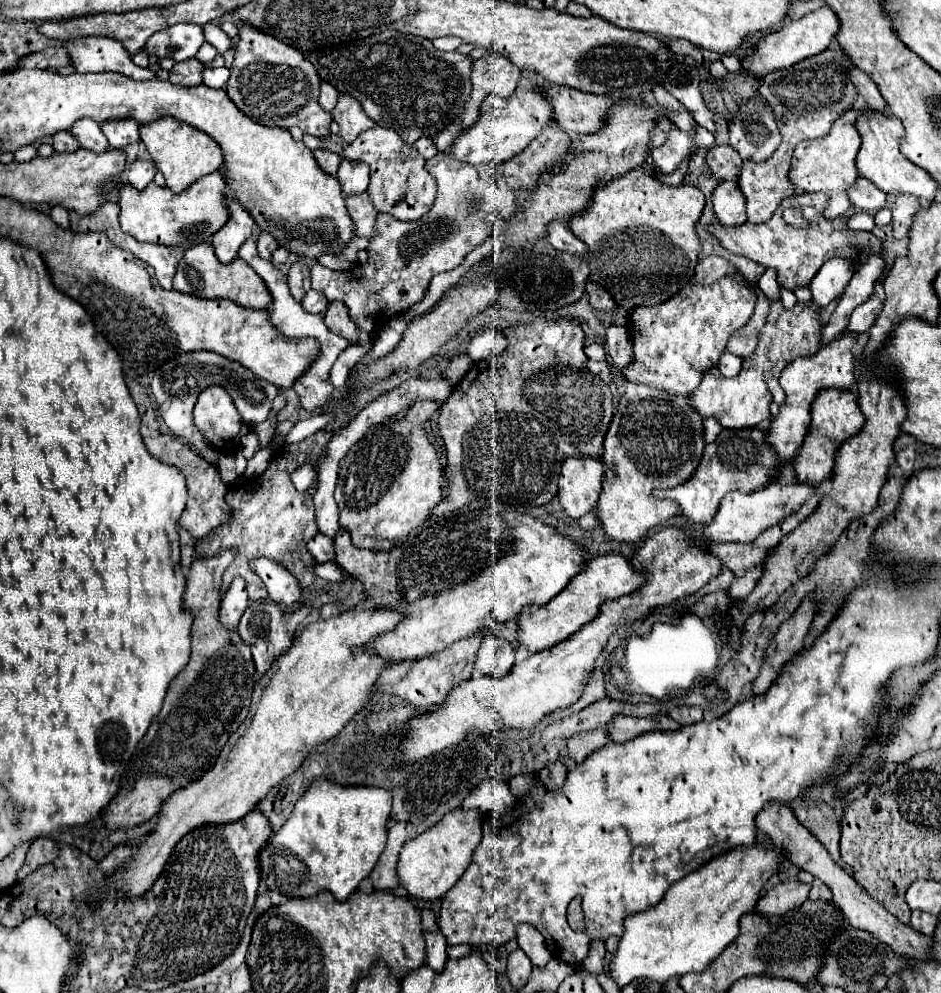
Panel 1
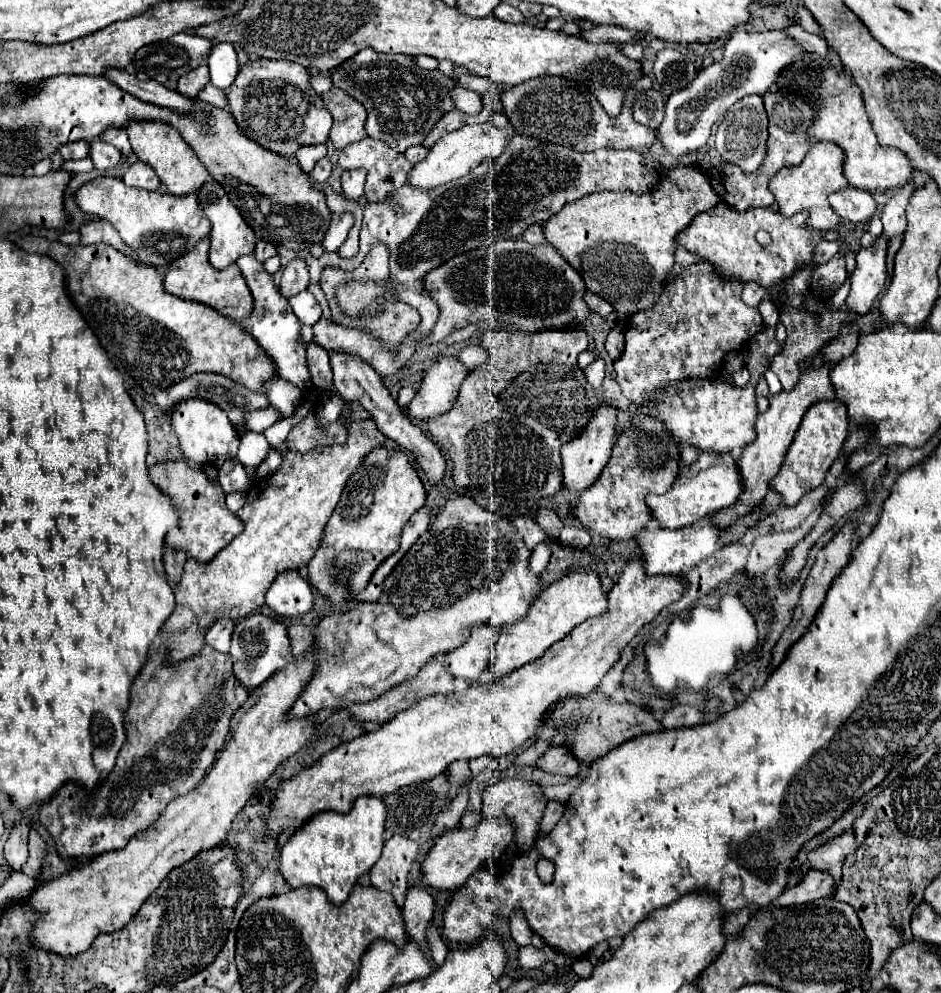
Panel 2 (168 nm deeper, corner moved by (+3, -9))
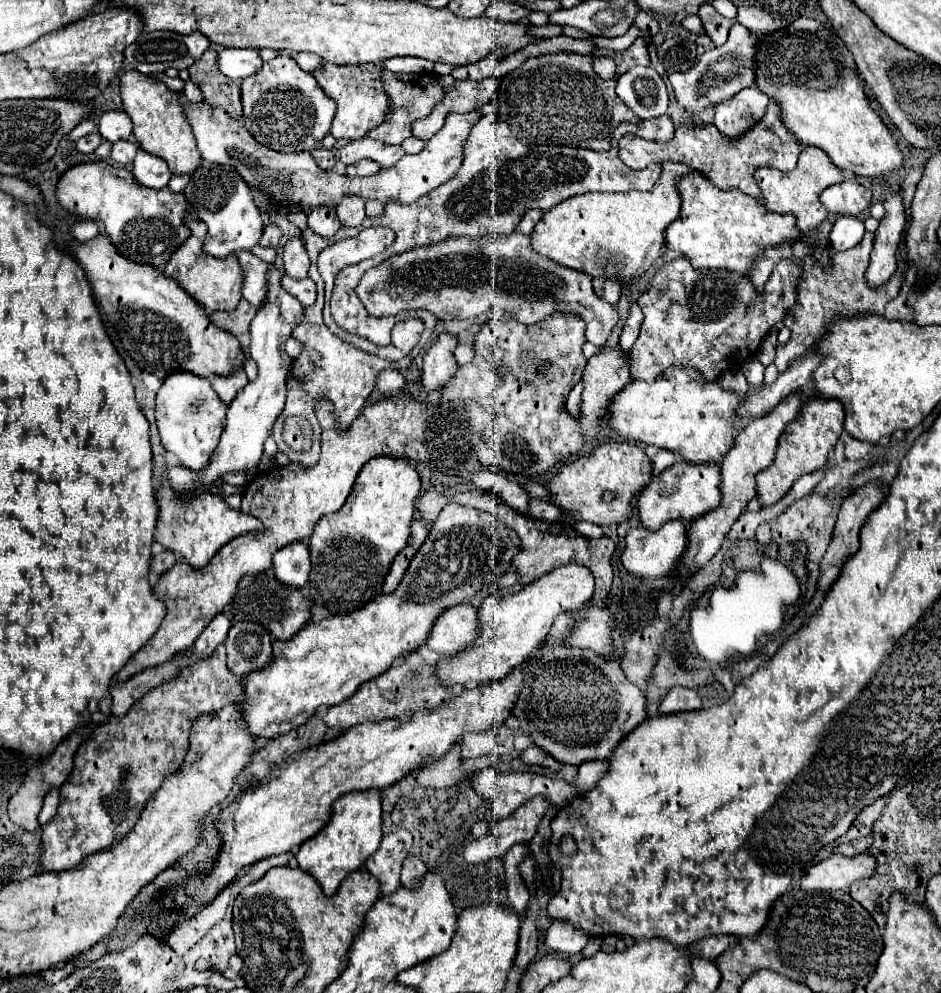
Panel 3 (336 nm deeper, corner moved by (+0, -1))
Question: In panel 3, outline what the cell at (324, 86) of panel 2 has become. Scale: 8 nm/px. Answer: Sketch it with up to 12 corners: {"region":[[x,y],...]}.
{"region":[[309,52],[297,54],[305,72],[323,68],[321,56]]}

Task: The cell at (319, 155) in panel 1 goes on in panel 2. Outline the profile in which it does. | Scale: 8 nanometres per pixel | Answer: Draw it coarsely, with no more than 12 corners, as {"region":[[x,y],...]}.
{"region":[[328,158],[318,160],[310,172],[316,182],[326,182],[332,174]]}

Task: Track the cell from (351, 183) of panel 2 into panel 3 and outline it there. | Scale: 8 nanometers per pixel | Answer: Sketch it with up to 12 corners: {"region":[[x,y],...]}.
{"region":[[361,160],[347,166],[353,178],[373,176],[381,170],[375,160]]}

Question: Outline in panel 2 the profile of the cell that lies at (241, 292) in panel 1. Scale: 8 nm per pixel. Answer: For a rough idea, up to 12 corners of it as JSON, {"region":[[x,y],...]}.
{"region":[[208,238],[174,260],[164,288],[238,322],[252,296],[236,264],[214,270]]}

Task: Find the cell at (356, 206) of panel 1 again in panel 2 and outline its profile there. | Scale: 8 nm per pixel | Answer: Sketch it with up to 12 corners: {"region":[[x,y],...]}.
{"region":[[350,212],[332,214],[322,240],[324,250],[336,252],[354,224]]}

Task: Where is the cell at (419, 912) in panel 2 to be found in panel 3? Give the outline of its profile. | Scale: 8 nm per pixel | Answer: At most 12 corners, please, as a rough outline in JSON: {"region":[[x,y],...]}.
{"region":[[407,856],[401,868],[403,888],[417,890],[425,864],[417,856]]}

